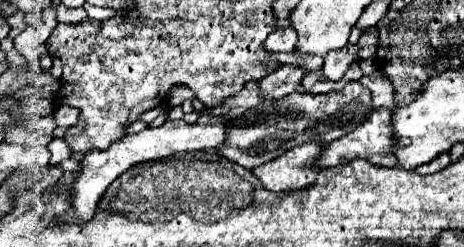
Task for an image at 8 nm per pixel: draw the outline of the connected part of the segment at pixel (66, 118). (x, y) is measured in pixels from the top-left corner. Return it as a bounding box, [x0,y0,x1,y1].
[52,105,78,127]

